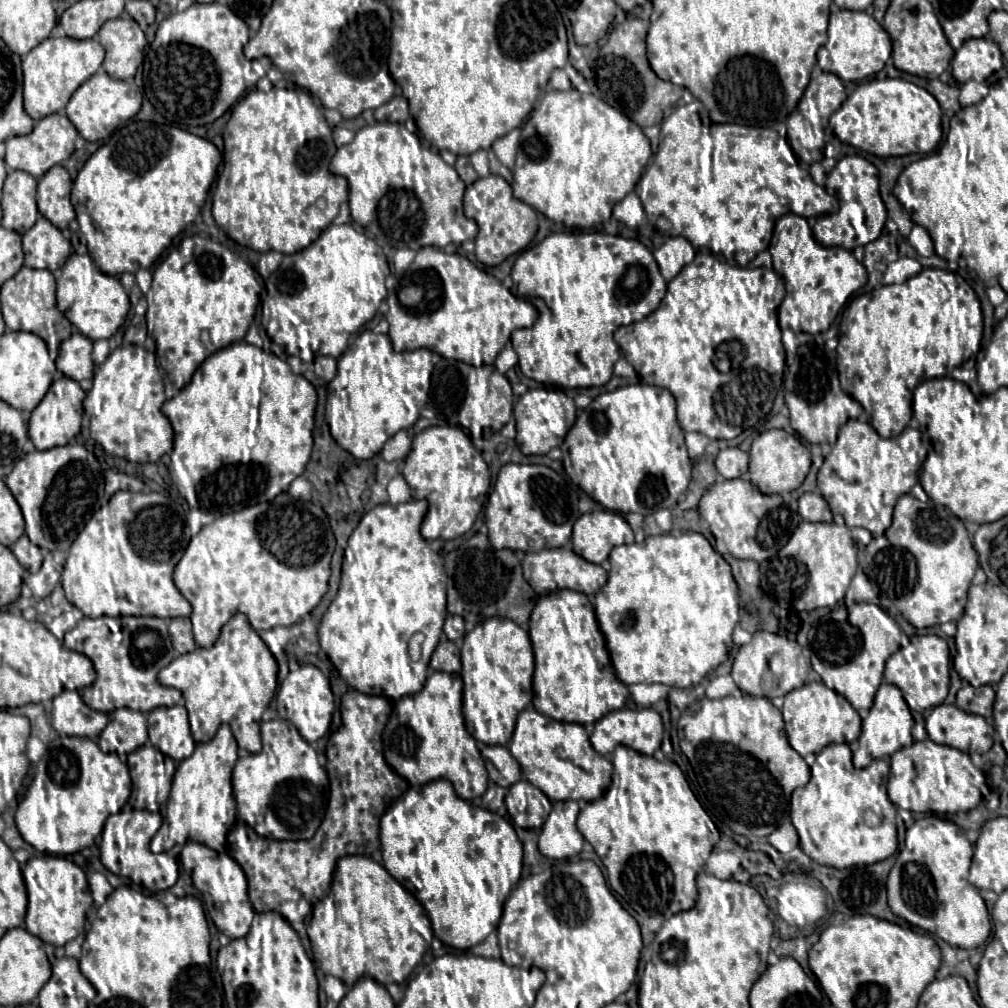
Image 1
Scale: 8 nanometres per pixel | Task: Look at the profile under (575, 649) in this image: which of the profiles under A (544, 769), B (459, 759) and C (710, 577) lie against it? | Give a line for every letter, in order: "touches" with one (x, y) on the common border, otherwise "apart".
A: touches (557, 719)
B: apart
C: touches (605, 645)

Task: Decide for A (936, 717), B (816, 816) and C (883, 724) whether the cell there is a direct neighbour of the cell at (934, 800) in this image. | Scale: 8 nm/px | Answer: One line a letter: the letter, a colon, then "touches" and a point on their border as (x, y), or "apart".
A: touches (950, 747)
B: touches (886, 789)
C: touches (900, 748)

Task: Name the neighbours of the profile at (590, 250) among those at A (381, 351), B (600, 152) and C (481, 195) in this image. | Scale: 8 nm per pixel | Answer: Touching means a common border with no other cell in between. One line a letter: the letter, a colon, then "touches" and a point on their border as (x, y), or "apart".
A: apart
B: touches (586, 229)
C: touches (525, 249)

